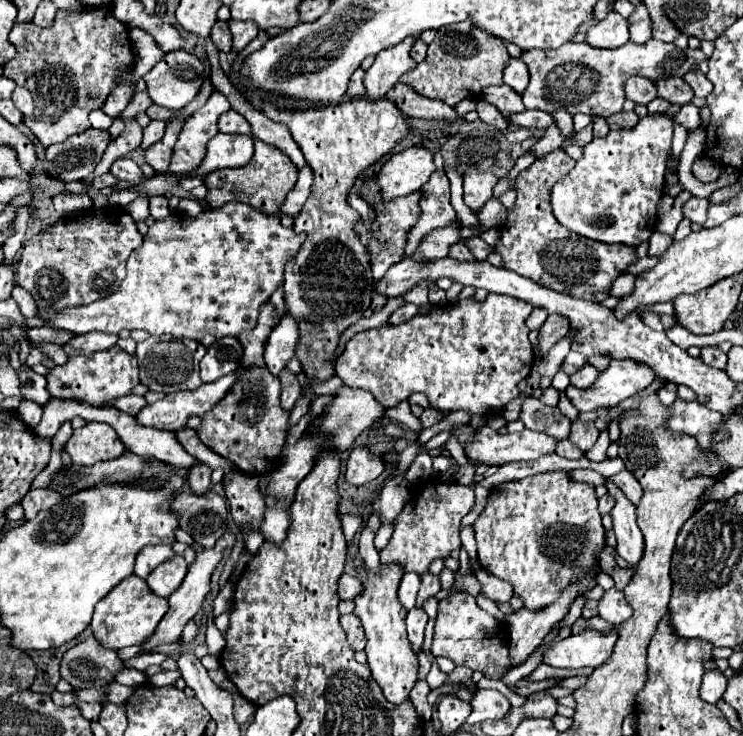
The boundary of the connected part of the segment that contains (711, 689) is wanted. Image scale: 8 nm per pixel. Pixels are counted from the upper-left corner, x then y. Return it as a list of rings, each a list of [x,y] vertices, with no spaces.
[[[719,669],[707,671],[703,675],[703,685],[701,685],[701,699],[707,703],[717,703],[723,697],[727,679]]]

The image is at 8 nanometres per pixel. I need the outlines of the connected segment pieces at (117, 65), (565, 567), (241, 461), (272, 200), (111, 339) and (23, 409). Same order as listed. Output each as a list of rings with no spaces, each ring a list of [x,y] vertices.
[[[109,7],[85,9],[81,13],[59,11],[55,25],[49,29],[17,23],[9,39],[17,55],[3,67],[3,75],[31,91],[35,111],[31,121],[23,123],[43,147],[87,131],[91,126],[89,113],[103,107],[109,91],[115,87],[115,75],[133,63],[129,27],[117,21]]]
[[[551,471],[497,485],[489,493],[487,505],[473,527],[481,567],[495,577],[511,583],[515,595],[525,599],[527,609],[541,609],[557,601],[565,585],[585,577],[585,573],[591,573],[591,567],[597,561],[601,547],[605,545],[605,529],[601,525],[601,513],[597,509],[595,485],[569,479],[567,471]]]
[[[271,301],[261,307],[257,325],[253,331],[239,333],[237,339],[243,347],[241,367],[247,371],[233,389],[209,411],[205,417],[201,417],[201,425],[195,429],[201,443],[207,445],[217,455],[229,459],[241,473],[245,475],[271,475],[279,467],[281,449],[287,439],[289,431],[289,411],[281,409],[279,405],[279,377],[273,377],[265,369],[265,341],[269,339],[269,333],[277,325],[277,311]]]
[[[255,139],[253,161],[249,161],[245,169],[221,169],[221,173],[209,173],[209,177],[203,177],[203,183],[207,187],[205,203],[211,209],[217,209],[229,201],[249,203],[249,207],[259,209],[265,215],[275,215],[279,213],[279,205],[283,203],[285,195],[293,189],[297,173],[299,173],[297,167],[285,153],[281,153],[275,145]]]
[[[85,333],[85,335],[77,335],[75,339],[71,339],[67,345],[65,345],[65,351],[67,355],[89,355],[89,353],[95,353],[95,351],[103,351],[103,349],[109,349],[113,347],[115,343],[119,341],[119,335],[109,335],[109,333]]]
[[[23,401],[17,411],[19,411],[21,421],[25,421],[25,425],[29,425],[31,429],[33,429],[33,427],[39,423],[39,419],[41,419],[41,405],[37,405],[37,403],[33,403],[33,401]]]

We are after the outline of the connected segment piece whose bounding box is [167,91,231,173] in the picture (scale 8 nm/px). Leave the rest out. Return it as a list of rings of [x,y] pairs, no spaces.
[[[213,91],[209,101],[185,121],[173,147],[167,173],[191,173],[193,169],[197,169],[197,165],[201,165],[209,139],[219,133],[217,119],[229,109],[231,107],[225,95]]]

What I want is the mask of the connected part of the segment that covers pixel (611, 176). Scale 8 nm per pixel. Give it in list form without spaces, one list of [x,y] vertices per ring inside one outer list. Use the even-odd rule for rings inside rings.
[[[647,115],[633,129],[617,129],[609,131],[605,137],[593,137],[593,141],[583,147],[583,157],[575,161],[575,167],[551,189],[551,209],[555,219],[569,231],[593,241],[629,247],[647,243],[655,231],[657,203],[665,189],[665,159],[671,151],[671,139],[673,123],[667,115]]]

